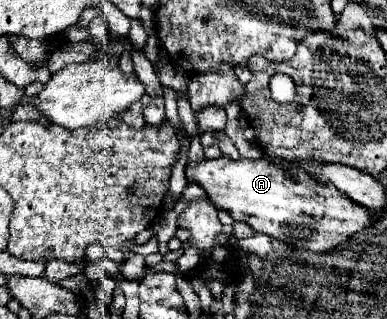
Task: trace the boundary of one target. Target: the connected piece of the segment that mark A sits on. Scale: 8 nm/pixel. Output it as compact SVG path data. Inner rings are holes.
M219 158L189 162L187 178L189 182L197 182L219 210L231 212L235 220L247 222L255 232L283 242L295 242L299 250L329 252L371 222L367 208L351 202L331 184L319 184L301 170L291 178L279 164L267 160Z

